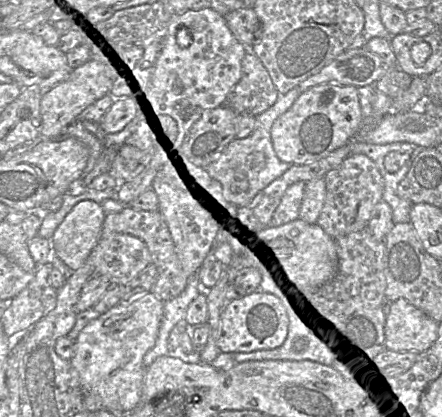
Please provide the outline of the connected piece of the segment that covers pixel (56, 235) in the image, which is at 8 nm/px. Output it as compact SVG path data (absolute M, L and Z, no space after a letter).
M82 201L72 208L53 233L52 252L71 272L84 264L97 245L105 215L101 204Z

